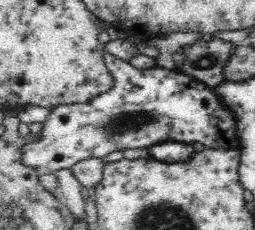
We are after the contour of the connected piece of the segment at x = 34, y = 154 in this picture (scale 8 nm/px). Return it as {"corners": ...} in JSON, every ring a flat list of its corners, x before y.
{"corners":[[104,53,104,64,109,70,109,89,102,90,89,101,53,108,52,114,46,120,47,127,42,133,42,138,24,145,24,161,35,167,38,172,52,171,57,167,70,168,75,161,81,161,85,157,102,158,115,150,148,148,155,143,169,140,186,144,199,141,203,145,234,147,234,121,231,121,229,112,219,105,213,90,204,83,175,69,157,66,137,69,127,60,118,59,107,53]]}

